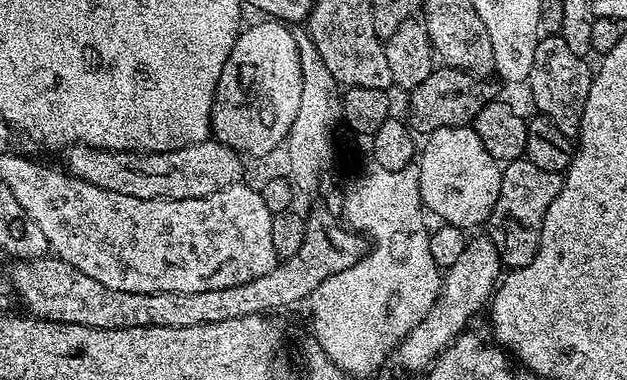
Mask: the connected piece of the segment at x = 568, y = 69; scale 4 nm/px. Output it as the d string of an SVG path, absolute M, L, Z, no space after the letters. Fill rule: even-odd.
M545 35L538 38L535 61L527 80L529 95L537 106L536 110L571 140L576 140L581 134L583 109L587 105L587 93L591 93L594 72L591 67L589 71L585 62L582 56L571 53L567 41L563 41L560 35Z

